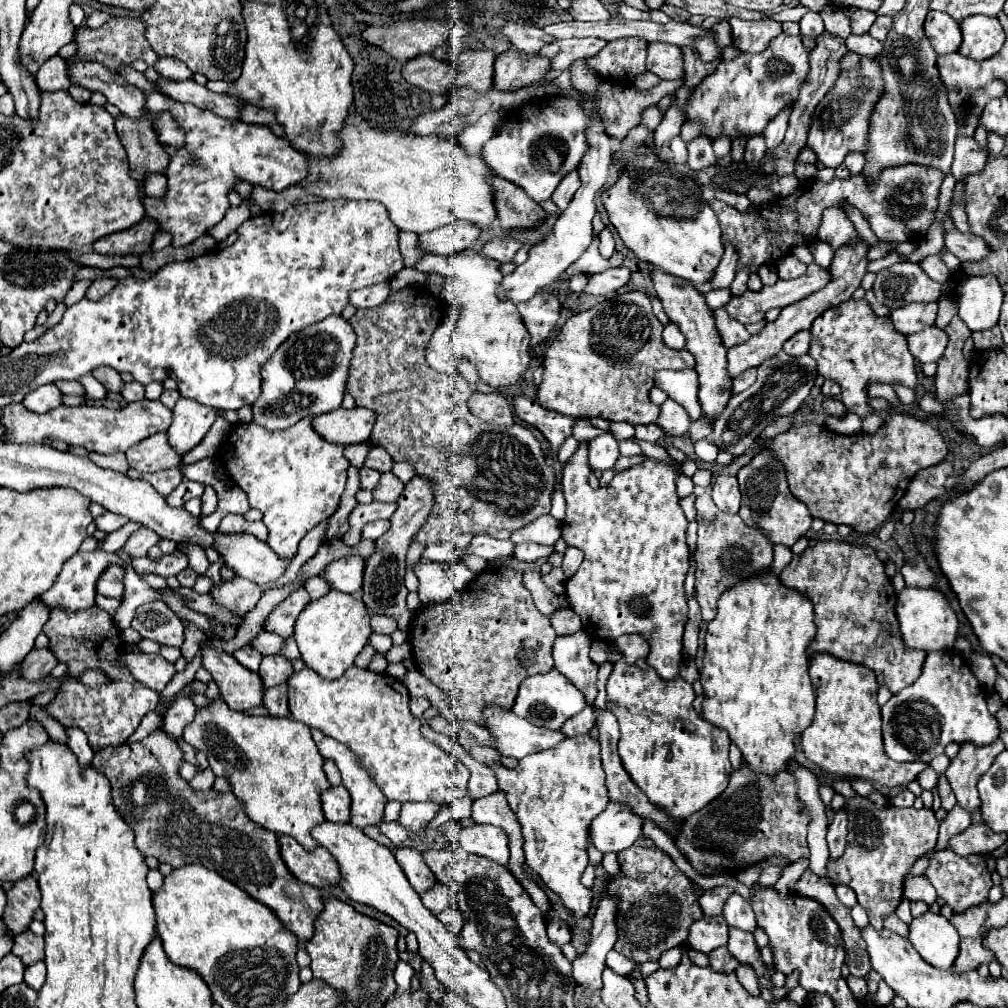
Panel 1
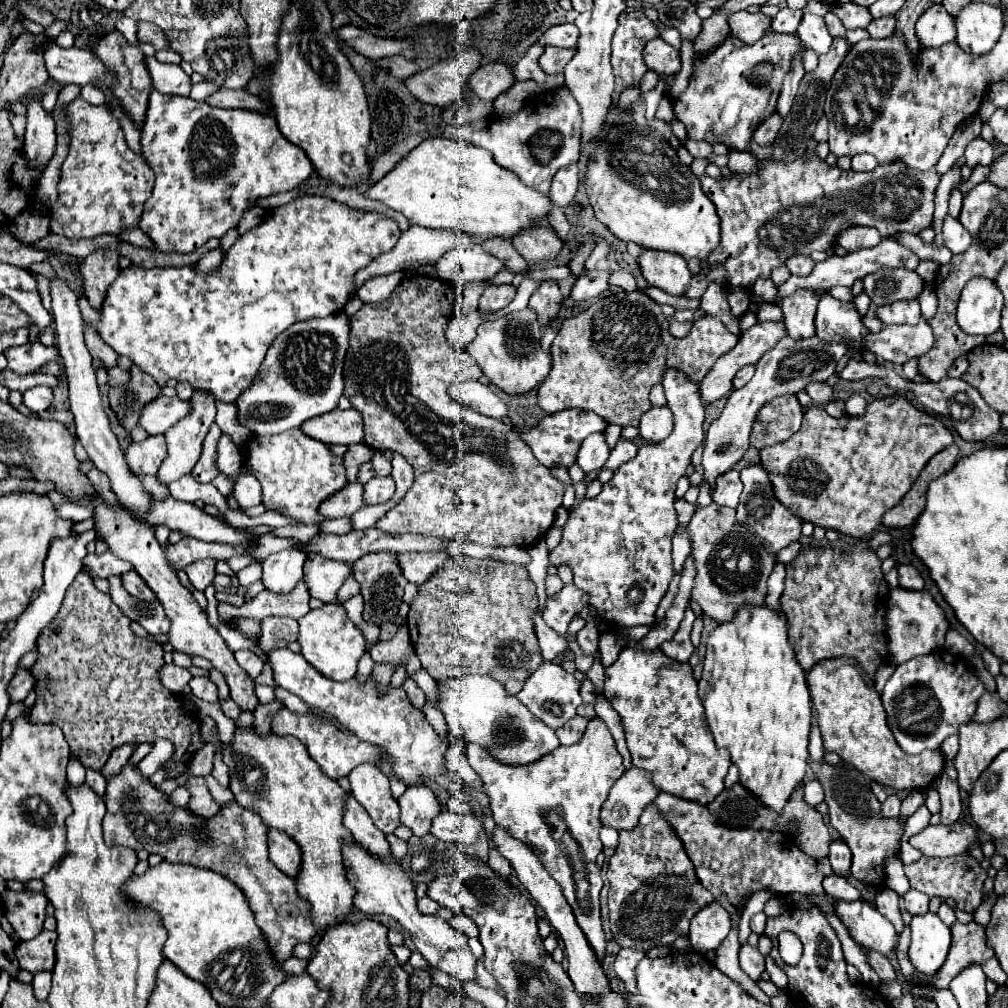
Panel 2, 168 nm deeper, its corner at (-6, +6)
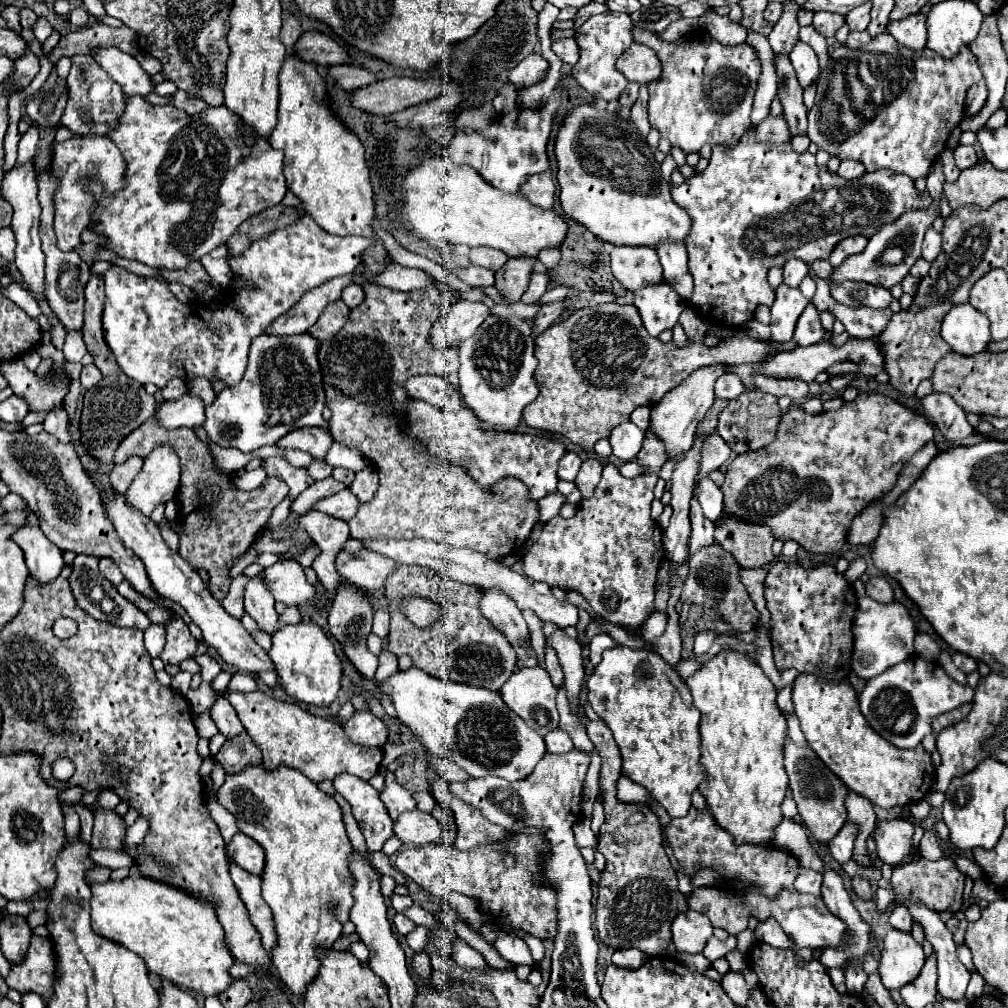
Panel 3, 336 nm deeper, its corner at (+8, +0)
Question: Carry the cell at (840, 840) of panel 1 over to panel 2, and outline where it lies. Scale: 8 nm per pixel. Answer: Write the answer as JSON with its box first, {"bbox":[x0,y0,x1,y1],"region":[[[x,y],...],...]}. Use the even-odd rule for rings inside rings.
{"bbox":[828,839,852,877],"region":[[[842,839],[830,843],[830,855],[828,855],[828,861],[830,861],[830,865],[832,865],[832,869],[834,869],[836,875],[840,875],[840,877],[848,877],[848,875],[850,875],[852,853],[850,853],[848,845],[846,845]]]}

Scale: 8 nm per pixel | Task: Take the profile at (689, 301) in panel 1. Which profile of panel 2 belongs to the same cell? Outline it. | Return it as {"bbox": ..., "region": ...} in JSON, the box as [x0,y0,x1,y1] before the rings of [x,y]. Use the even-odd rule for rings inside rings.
{"bbox":[638,249,692,295],"region":[[[644,249],[638,257],[638,265],[648,285],[654,285],[670,295],[682,295],[682,289],[686,289],[692,279],[686,269],[686,259],[676,253]]]}

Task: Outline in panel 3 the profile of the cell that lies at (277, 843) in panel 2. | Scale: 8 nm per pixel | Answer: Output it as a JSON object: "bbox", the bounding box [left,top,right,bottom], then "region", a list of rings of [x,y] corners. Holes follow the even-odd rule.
{"bbox":[226,833,264,877],"region":[[[236,833],[226,851],[248,873],[254,873],[258,877],[264,873],[264,849],[254,839],[248,839],[248,835]]]}

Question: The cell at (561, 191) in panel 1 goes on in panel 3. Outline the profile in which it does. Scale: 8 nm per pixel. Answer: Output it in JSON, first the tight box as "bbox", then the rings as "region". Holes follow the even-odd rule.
{"bbox":[522,171,556,209],"region":[[[544,171],[544,173],[532,175],[522,185],[522,195],[532,205],[536,205],[540,209],[552,209],[554,193],[556,193],[556,185],[554,185],[554,179],[552,179],[552,171]]]}

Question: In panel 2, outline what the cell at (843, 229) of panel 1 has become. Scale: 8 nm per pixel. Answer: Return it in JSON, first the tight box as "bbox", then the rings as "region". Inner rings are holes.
{"bbox":[838,227,882,251],"region":[[[850,227],[848,231],[840,233],[840,237],[838,237],[838,245],[842,245],[846,251],[874,247],[874,245],[878,245],[878,241],[882,241],[880,233],[870,227]]]}

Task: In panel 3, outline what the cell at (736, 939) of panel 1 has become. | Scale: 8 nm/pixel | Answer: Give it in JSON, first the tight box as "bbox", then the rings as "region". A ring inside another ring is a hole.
{"bbox":[722,971,750,1007],"region":[[[728,971],[728,973],[722,977],[722,989],[728,993],[728,997],[730,997],[736,1005],[746,1007],[746,999],[748,999],[750,991],[746,989],[746,981],[744,981],[744,975],[742,975],[742,973],[738,973],[738,971]]]}

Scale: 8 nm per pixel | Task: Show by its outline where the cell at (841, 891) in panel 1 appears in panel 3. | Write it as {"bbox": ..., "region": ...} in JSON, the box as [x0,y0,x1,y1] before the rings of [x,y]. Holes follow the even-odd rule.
{"bbox":[794,867,822,895],"region":[[[800,867],[800,873],[794,881],[796,891],[804,891],[804,893],[810,893],[810,895],[820,895],[820,885],[822,885],[822,875],[820,873]]]}

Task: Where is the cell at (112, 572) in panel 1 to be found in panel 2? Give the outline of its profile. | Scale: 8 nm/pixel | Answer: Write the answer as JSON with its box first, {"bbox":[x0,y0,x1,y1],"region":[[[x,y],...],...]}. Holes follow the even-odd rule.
{"bbox":[122,571,156,601],"region":[[[128,571],[126,575],[122,575],[122,583],[126,585],[128,593],[134,595],[134,597],[140,597],[140,599],[146,599],[146,601],[156,599],[154,593],[150,591],[150,587],[140,579],[140,575],[136,571]]]}

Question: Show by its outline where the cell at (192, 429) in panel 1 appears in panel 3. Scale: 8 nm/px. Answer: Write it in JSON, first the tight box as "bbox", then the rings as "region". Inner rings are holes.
{"bbox":[126,443,180,517],"region":[[[162,443],[146,457],[142,471],[126,491],[126,501],[150,517],[158,503],[176,497],[178,483],[180,457],[172,451],[170,443]]]}

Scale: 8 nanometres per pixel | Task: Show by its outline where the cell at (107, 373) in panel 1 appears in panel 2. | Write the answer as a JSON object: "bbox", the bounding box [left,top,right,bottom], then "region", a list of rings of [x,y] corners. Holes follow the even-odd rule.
{"bbox":[84,325,116,369],"region":[[[84,325],[84,341],[86,341],[86,347],[90,351],[92,357],[98,357],[106,363],[106,369],[110,369],[110,365],[116,365],[116,353],[114,349],[110,349],[110,345],[106,345],[102,341],[102,337],[98,337],[98,331],[92,327],[92,325]]]}

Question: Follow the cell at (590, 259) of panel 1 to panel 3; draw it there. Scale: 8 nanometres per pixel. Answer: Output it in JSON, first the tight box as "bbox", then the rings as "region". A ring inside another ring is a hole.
{"bbox":[470,247,508,271],"region":[[[474,247],[474,249],[470,249],[470,261],[474,265],[498,271],[508,261],[508,255],[500,249],[492,249],[492,247]]]}

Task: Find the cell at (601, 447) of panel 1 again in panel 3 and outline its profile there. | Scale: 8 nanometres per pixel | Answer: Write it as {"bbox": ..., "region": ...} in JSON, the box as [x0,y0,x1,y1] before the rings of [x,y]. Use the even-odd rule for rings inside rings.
{"bbox":[558,451,582,481],"region":[[[574,451],[566,453],[558,465],[558,477],[566,479],[566,481],[574,481],[580,471],[580,465],[582,465],[582,459],[578,453],[574,453]]]}

